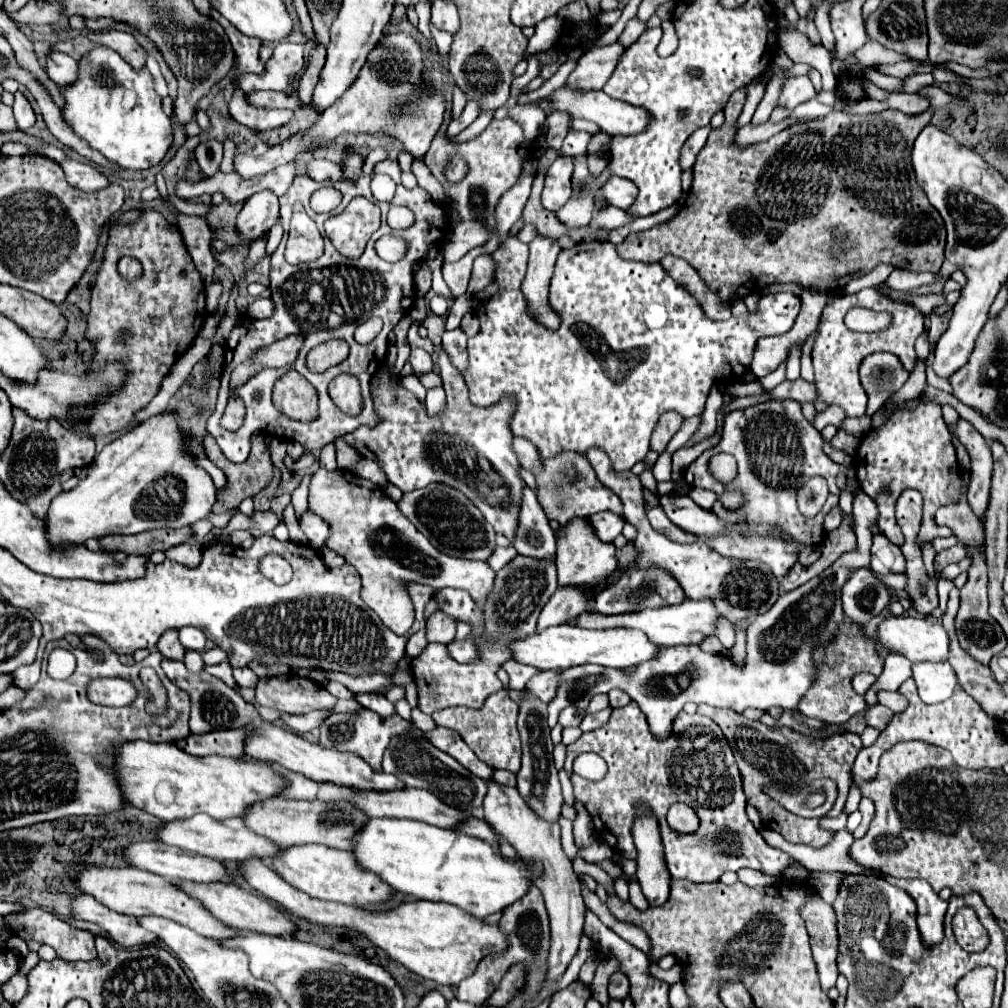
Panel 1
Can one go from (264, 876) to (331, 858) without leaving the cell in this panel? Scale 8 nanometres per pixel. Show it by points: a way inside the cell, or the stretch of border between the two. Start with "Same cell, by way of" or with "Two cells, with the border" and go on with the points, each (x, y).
Two cells, with the border (267, 861), (269, 866), (280, 877), (284, 878), (284, 881), (287, 881), (292, 887), (307, 893), (310, 897), (367, 908)

